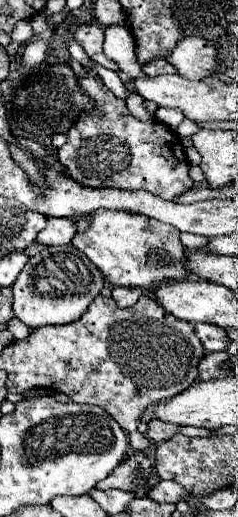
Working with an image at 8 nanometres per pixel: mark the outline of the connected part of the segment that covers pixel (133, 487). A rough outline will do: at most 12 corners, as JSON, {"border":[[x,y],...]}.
{"border":[[129,451],[97,489],[133,491],[147,497],[153,461]]}

